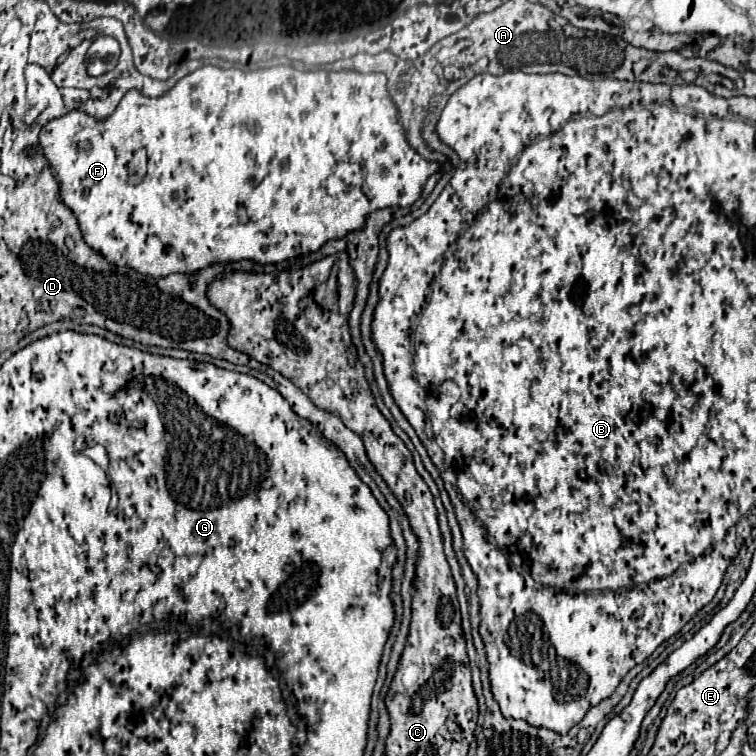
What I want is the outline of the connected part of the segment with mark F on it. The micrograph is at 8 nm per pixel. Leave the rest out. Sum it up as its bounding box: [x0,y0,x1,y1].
[40,65,442,279]

